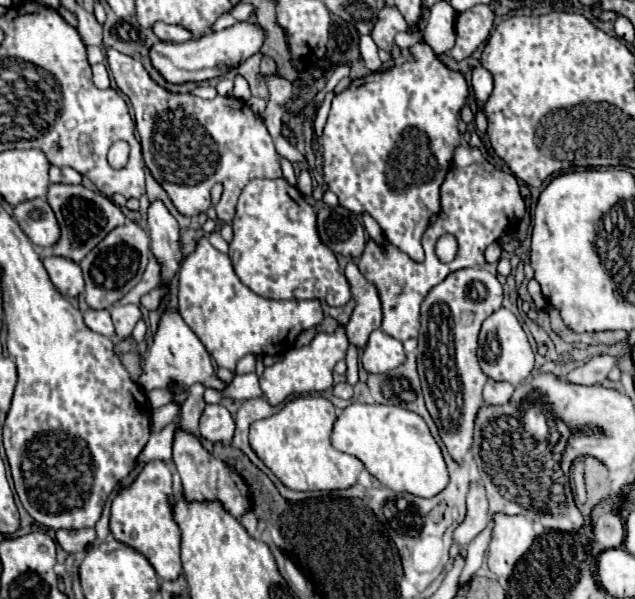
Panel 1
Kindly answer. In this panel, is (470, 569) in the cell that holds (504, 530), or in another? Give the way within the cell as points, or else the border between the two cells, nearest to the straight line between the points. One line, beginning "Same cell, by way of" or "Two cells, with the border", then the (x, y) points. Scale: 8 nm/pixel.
Two cells, with the border (484, 564), (487, 549), (490, 545), (493, 532), (494, 523), (492, 518)

